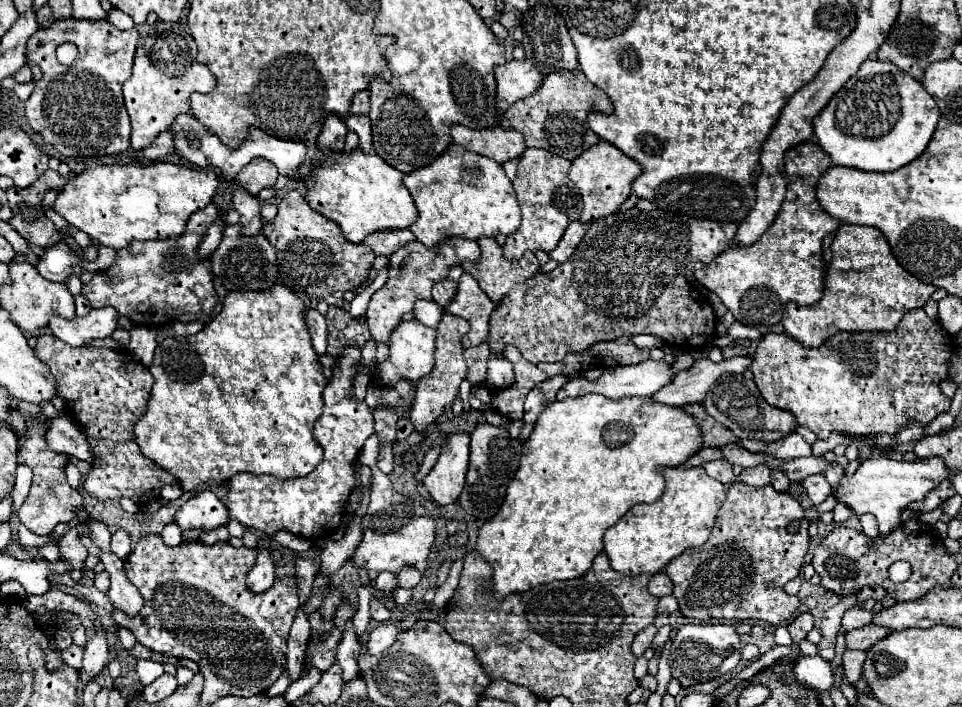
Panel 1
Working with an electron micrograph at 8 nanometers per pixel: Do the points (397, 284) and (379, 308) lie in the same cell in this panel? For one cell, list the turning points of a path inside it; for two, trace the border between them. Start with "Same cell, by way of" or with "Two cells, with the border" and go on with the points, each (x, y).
Same cell, by way of (378, 306)

